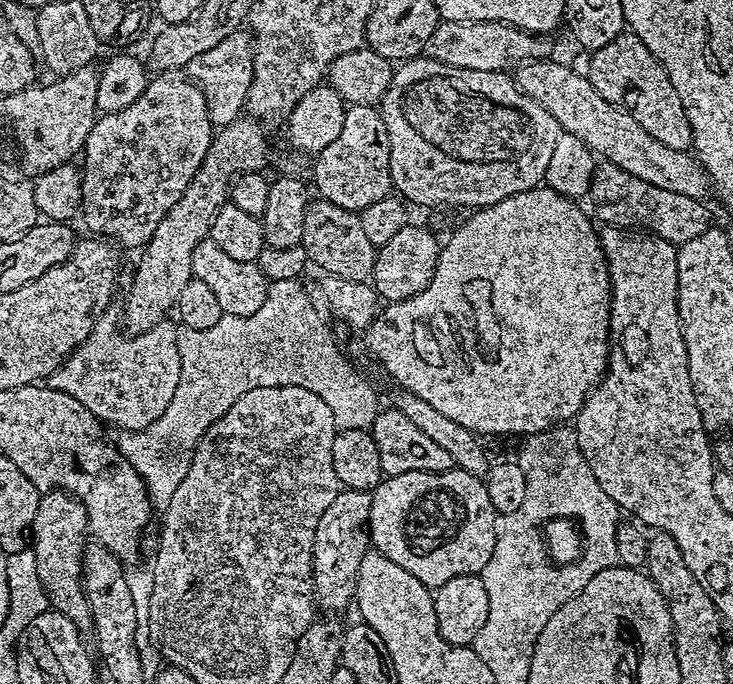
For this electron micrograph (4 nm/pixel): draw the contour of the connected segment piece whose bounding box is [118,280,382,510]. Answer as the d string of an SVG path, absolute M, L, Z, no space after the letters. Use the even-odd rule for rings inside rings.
M300 280L271 281L266 302L255 314L224 315L210 330L181 327L177 331L182 374L170 406L149 428L141 432L121 431L118 439L126 462L138 470L148 487L153 509L170 506L170 498L174 498L174 490L186 478L192 455L206 430L250 390L262 386L302 386L302 390L314 390L330 406L337 429L371 429L382 403L371 382L340 353L311 294L302 285Z

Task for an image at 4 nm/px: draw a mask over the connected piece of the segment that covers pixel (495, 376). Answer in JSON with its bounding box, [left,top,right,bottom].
[367,186,612,437]

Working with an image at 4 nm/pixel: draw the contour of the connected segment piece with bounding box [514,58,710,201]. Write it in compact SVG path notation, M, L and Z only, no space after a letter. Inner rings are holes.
M555 58L546 60L530 60L527 64L519 65L515 69L514 79L516 85L538 102L542 110L550 110L554 114L556 121L560 123L561 129L583 141L584 145L590 149L597 157L603 158L607 163L618 166L626 170L626 174L634 174L634 178L642 178L642 182L650 182L650 186L658 186L658 190L671 190L674 194L686 194L686 198L707 201L710 196L710 181L706 170L701 166L699 159L691 151L670 150L670 146L665 146L663 142L658 142L658 138L653 138L628 112L624 112L618 106L606 102L598 90L588 80L583 71L575 72L572 68L567 68L564 64L559 64Z

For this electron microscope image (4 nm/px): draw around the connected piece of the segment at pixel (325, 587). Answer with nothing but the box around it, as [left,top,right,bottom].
[312,488,372,614]

